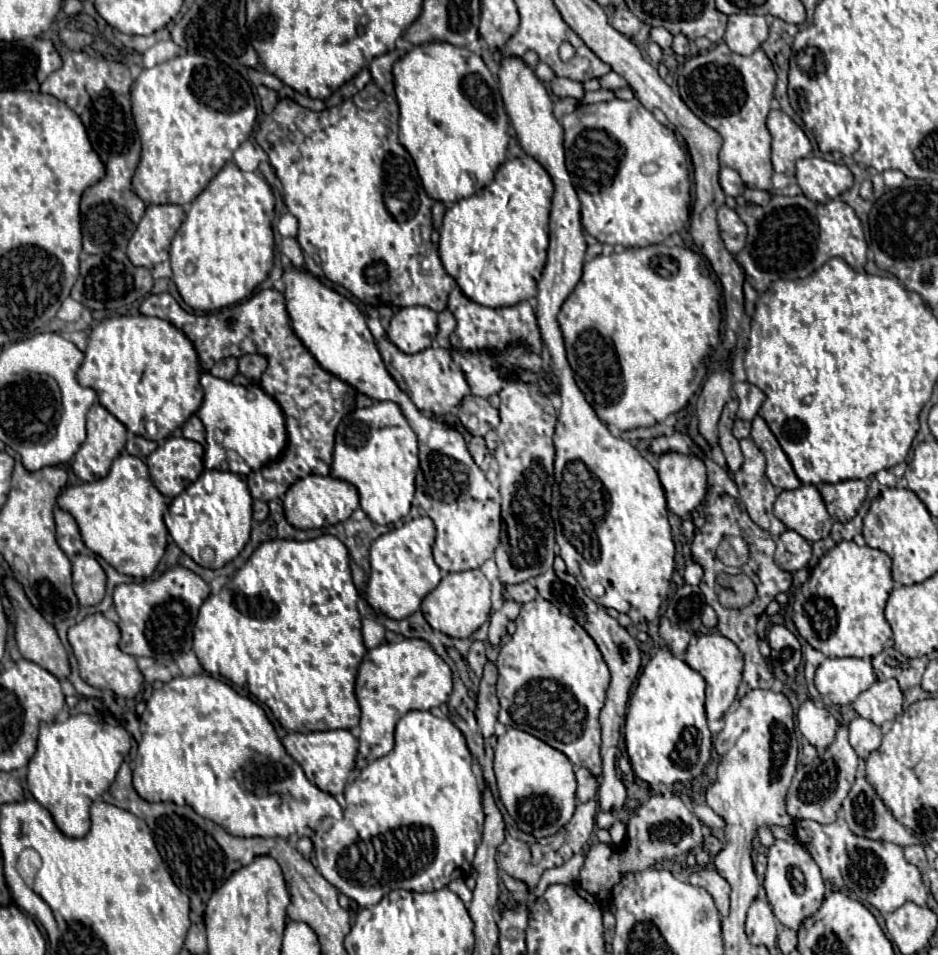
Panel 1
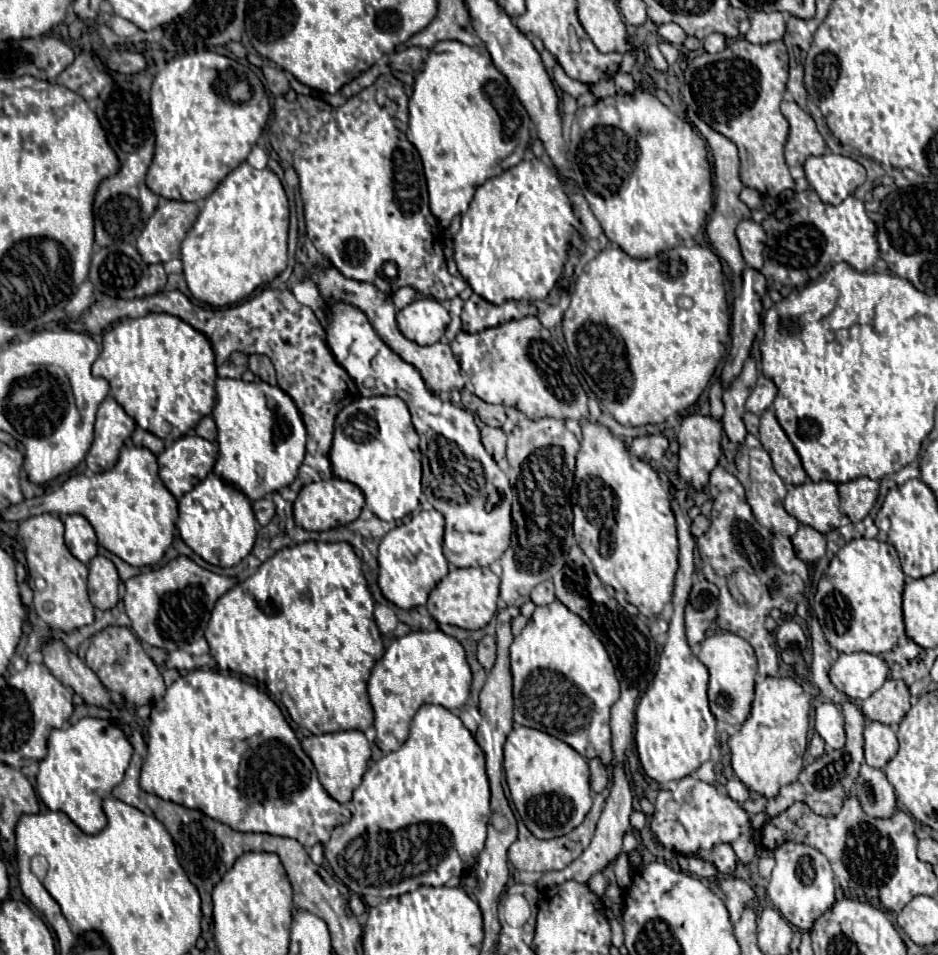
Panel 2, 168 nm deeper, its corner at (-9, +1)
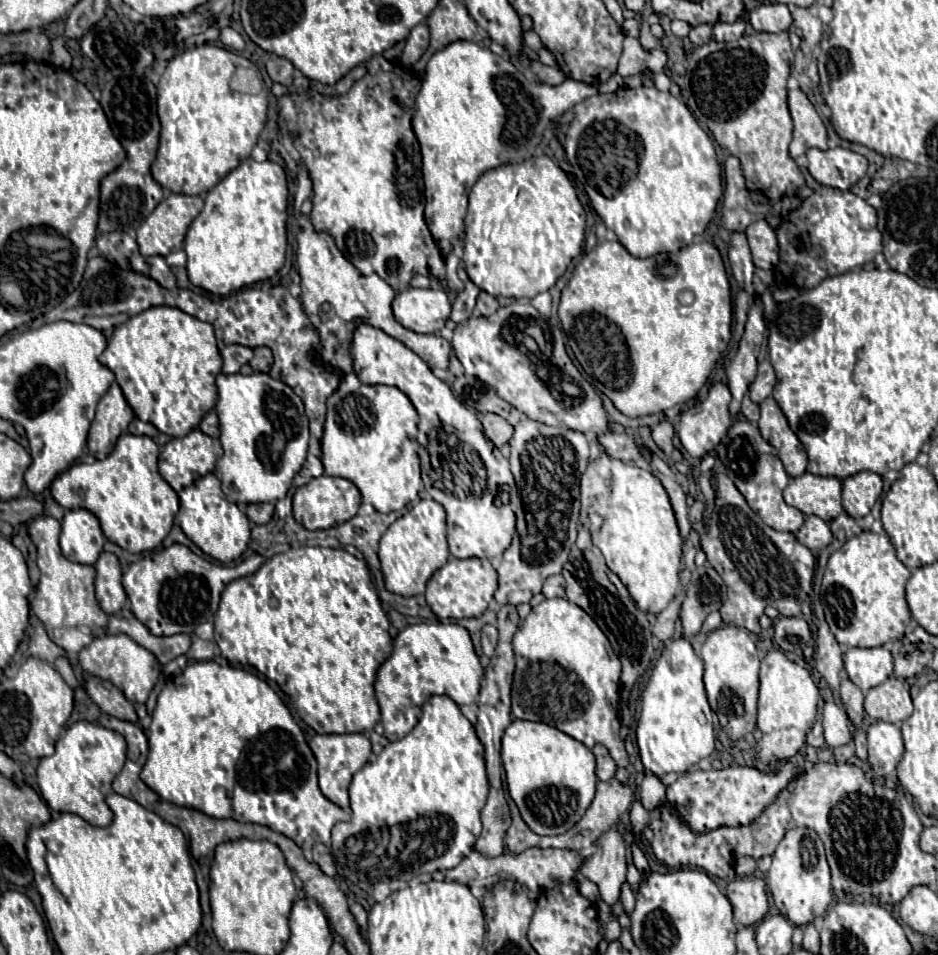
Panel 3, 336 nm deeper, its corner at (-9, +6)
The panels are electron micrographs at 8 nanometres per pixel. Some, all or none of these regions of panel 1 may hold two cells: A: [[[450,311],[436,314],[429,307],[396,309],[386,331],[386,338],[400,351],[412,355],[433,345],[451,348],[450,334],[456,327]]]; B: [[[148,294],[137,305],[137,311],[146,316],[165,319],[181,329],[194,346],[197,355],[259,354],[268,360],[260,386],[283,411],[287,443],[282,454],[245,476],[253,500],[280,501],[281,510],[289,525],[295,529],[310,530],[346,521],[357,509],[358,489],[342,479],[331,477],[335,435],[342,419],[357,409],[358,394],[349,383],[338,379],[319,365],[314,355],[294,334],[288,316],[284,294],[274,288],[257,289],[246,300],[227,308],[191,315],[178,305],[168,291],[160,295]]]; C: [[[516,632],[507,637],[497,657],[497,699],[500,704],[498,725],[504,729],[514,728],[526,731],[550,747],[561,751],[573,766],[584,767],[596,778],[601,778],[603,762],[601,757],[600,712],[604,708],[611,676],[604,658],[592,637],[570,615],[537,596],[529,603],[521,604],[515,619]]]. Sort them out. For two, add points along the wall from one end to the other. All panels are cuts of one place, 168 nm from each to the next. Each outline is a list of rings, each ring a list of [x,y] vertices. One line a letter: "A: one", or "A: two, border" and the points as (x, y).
A: two, border (438, 314), (436, 317), (435, 343)
B: two, border (329, 476), (308, 474), (296, 480), (285, 491), (285, 495)
C: one

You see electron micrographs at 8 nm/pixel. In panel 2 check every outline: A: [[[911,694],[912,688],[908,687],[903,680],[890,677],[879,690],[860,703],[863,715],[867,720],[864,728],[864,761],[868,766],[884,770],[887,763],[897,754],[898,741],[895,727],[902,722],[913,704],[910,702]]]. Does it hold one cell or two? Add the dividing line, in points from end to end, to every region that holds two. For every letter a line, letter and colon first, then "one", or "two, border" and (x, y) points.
A: two, border (867, 721), (880, 721), (894, 728)

